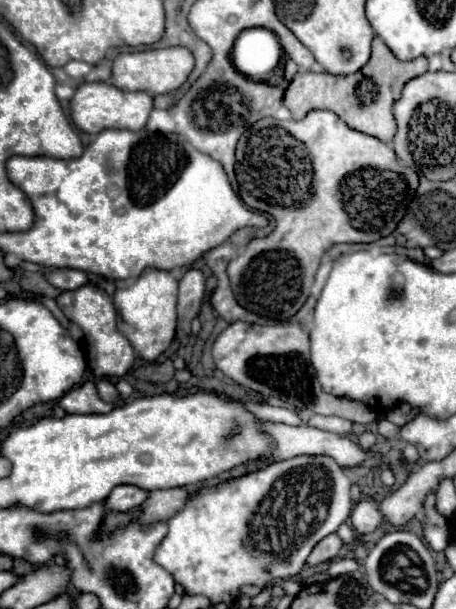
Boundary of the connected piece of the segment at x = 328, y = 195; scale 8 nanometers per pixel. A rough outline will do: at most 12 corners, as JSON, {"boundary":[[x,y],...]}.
{"boundary":[[296,73],[238,141],[250,209],[236,301],[292,319],[336,243],[394,231],[418,189],[332,111],[294,121]]}

